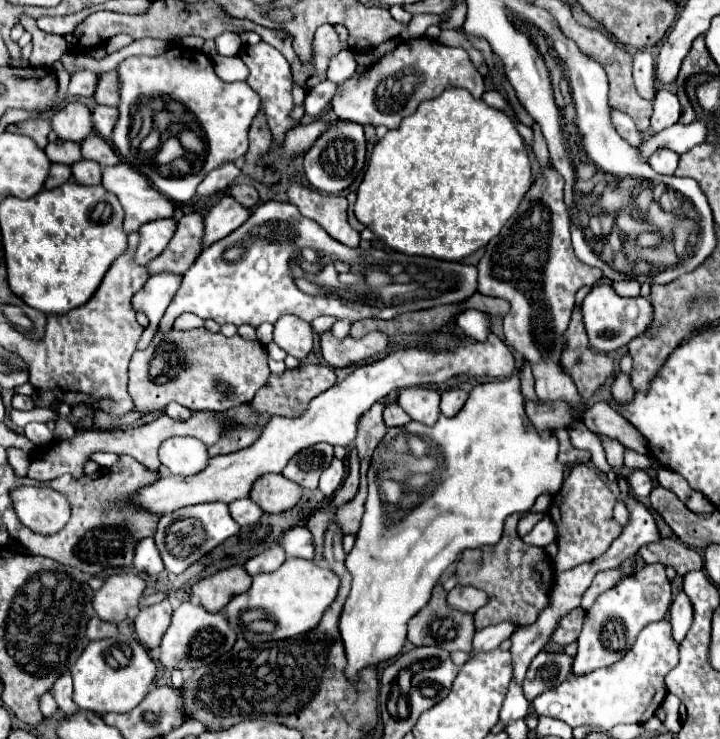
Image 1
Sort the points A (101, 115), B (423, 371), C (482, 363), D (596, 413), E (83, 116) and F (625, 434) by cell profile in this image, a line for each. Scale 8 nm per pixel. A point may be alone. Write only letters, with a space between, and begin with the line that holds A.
A
B C
D F
E

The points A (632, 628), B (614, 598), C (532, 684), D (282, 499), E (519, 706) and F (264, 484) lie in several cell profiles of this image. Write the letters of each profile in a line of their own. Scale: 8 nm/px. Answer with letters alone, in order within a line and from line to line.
A B
C
D F
E

